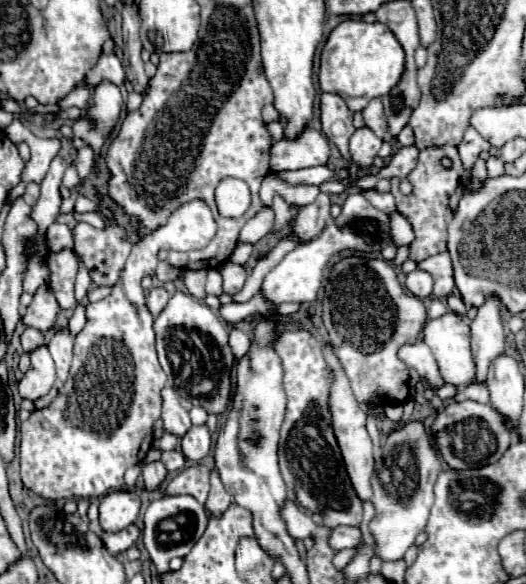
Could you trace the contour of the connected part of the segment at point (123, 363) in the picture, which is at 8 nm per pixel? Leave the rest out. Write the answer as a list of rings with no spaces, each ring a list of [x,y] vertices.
[[[191,200],[181,204],[165,224],[145,236],[139,236],[111,294],[99,302],[87,304],[87,324],[75,338],[73,366],[65,386],[47,408],[33,410],[31,416],[21,422],[21,480],[29,490],[47,500],[99,498],[111,490],[123,488],[125,470],[147,456],[153,442],[153,422],[161,416],[159,390],[165,386],[165,374],[157,360],[153,316],[147,314],[141,280],[145,276],[155,276],[155,268],[159,264],[157,252],[161,246],[177,246],[179,252],[205,248],[215,236],[215,228],[217,226],[207,202]]]

